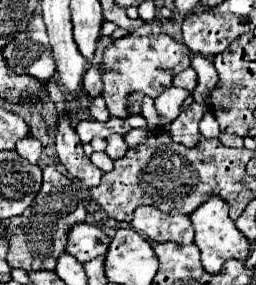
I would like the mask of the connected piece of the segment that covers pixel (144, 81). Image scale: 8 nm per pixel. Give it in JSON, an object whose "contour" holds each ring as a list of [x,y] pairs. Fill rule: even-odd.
{"contour":[[[146,23],[138,30],[116,39],[102,54],[102,98],[112,116],[126,116],[126,96],[130,92],[143,92],[152,99],[158,97],[166,88],[172,86],[172,78],[190,66],[190,50],[178,44],[168,34],[152,34],[163,31],[156,24]]]}

